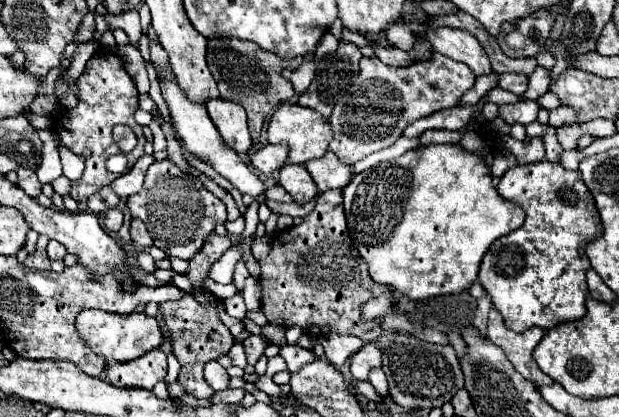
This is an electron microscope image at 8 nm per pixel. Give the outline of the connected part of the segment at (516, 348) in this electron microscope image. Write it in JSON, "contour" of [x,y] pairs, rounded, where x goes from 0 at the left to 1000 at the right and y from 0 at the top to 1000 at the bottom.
{"contour":[[[792,743],[788,758],[788,811],[808,830],[814,839],[814,849],[821,854],[821,863],[830,873],[830,882],[856,916],[869,921],[869,926],[882,926],[882,921],[895,921],[895,911],[879,897],[872,887],[872,878],[866,873],[866,863],[859,859],[863,835],[869,830],[869,820],[876,815],[879,791],[876,787],[856,787],[843,801],[830,801],[827,791],[821,791],[811,772],[811,758],[805,743]]]}

